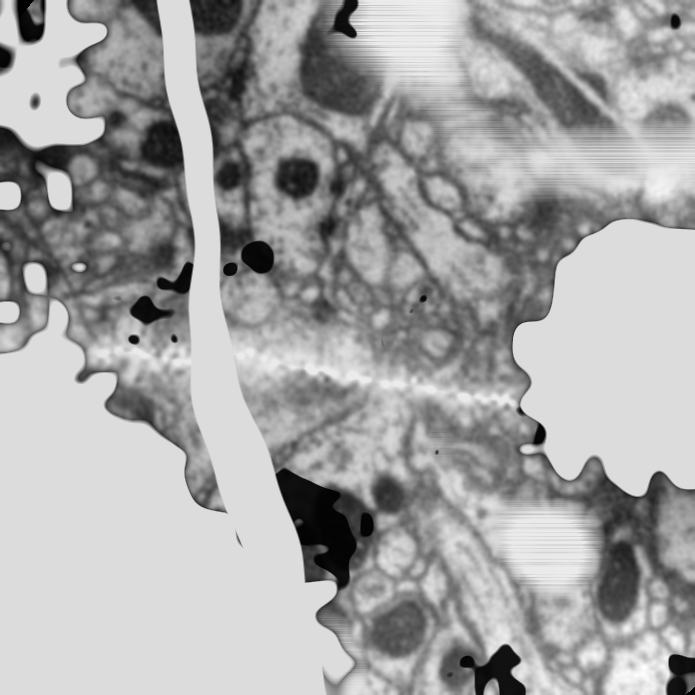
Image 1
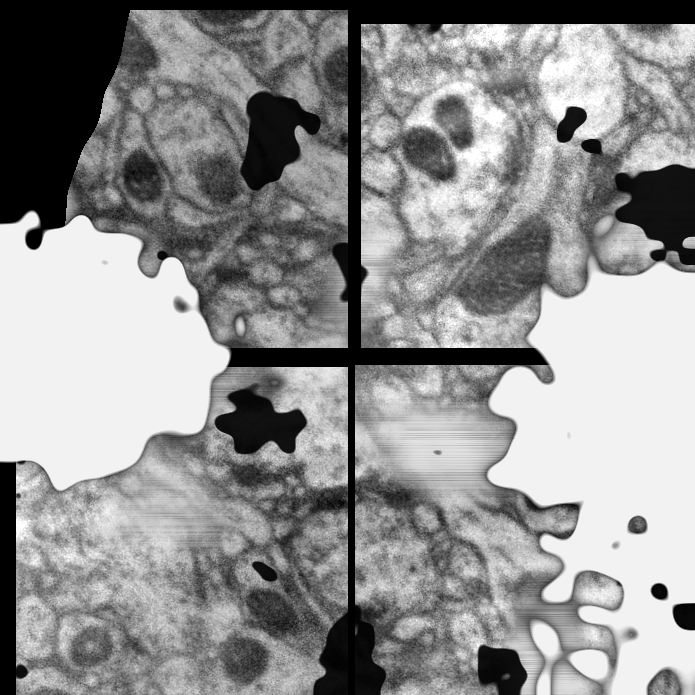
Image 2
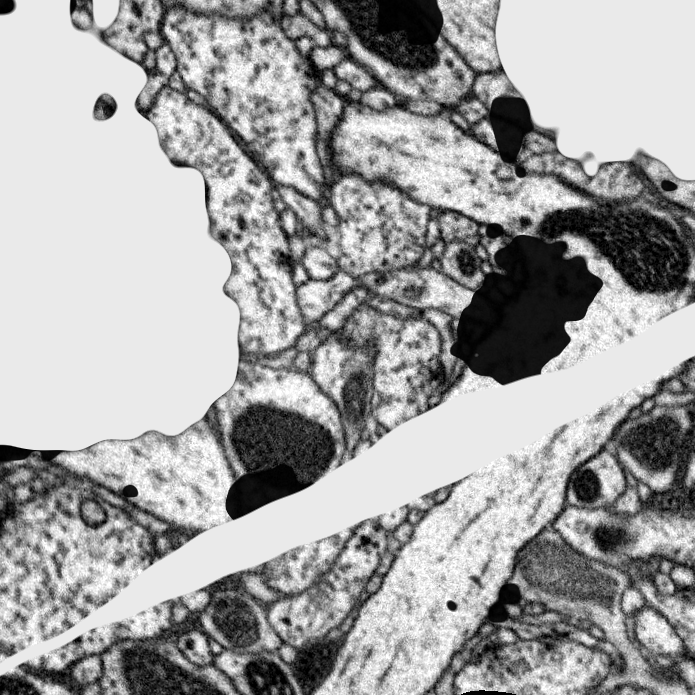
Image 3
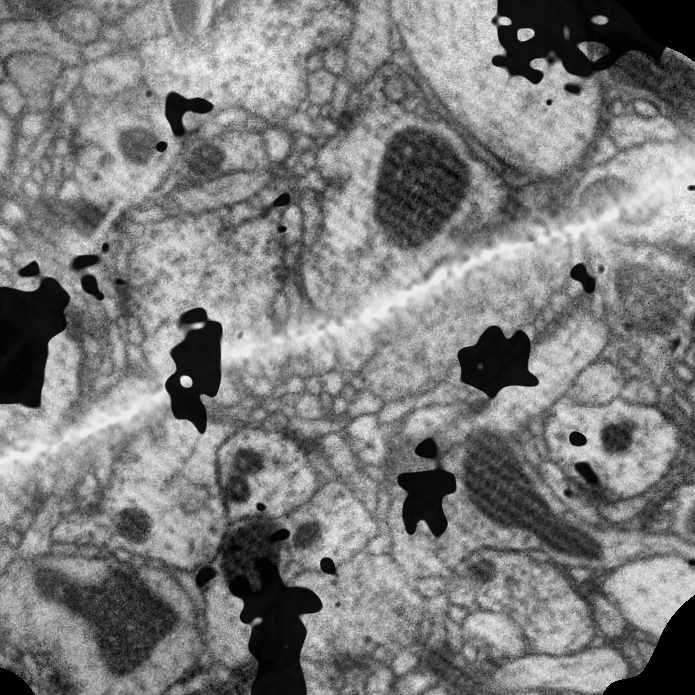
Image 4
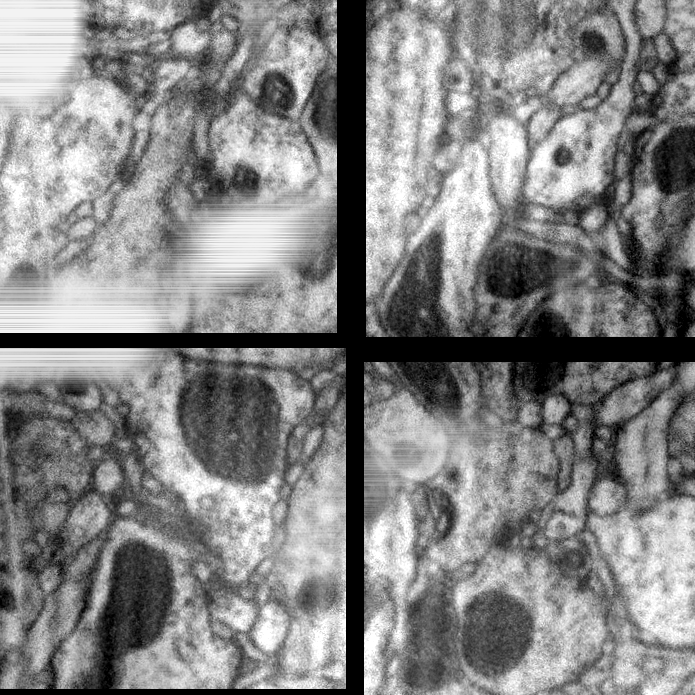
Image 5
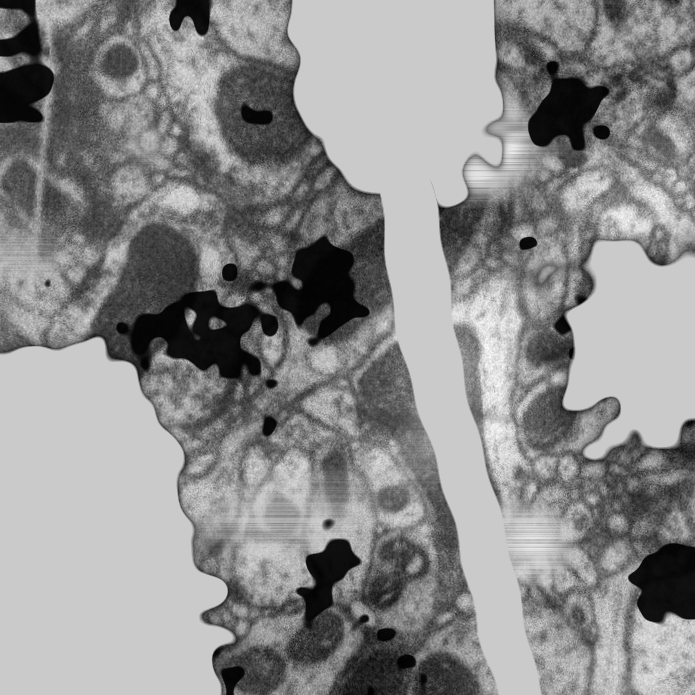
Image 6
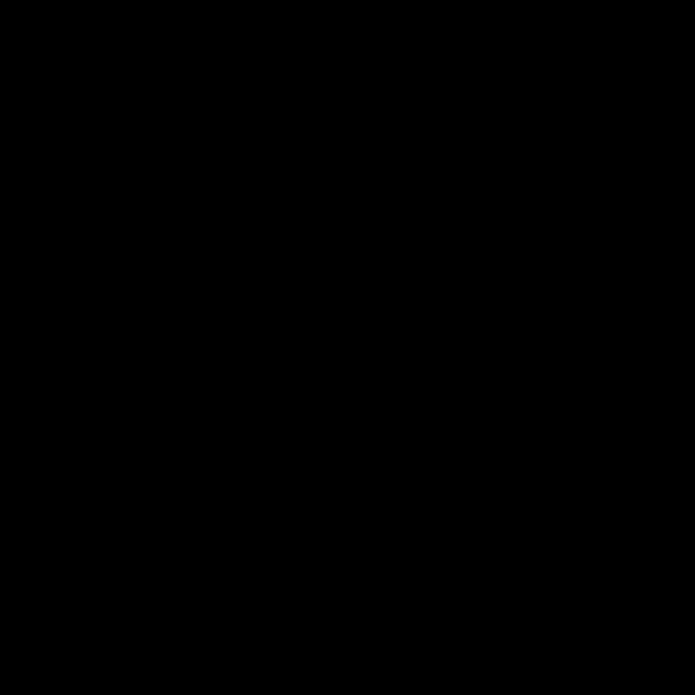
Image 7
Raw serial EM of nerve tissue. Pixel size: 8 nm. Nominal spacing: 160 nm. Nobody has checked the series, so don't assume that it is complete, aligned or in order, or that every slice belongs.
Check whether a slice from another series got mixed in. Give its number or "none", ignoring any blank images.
3

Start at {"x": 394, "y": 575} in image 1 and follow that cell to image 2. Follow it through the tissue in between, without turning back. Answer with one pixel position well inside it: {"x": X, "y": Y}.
{"x": 379, "y": 169}

